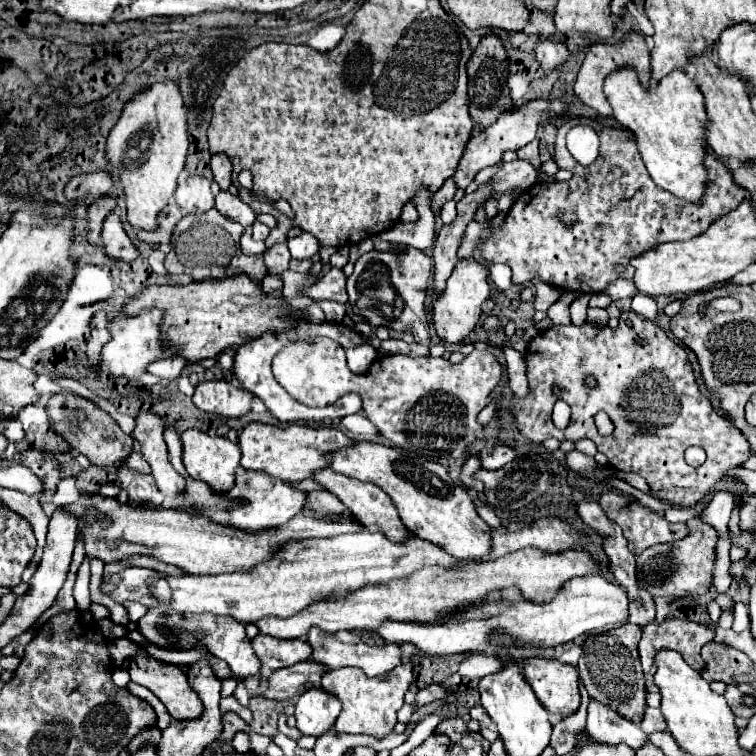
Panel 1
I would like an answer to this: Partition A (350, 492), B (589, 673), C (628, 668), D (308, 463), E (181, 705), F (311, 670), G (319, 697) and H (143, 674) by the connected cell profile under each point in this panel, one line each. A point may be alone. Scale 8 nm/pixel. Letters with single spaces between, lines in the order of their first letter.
A
B C
D
E H
F
G

